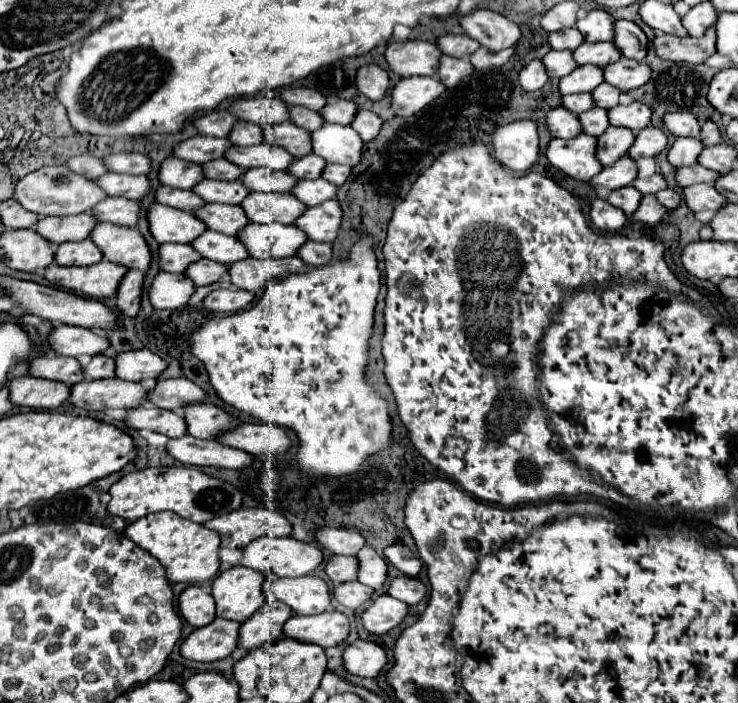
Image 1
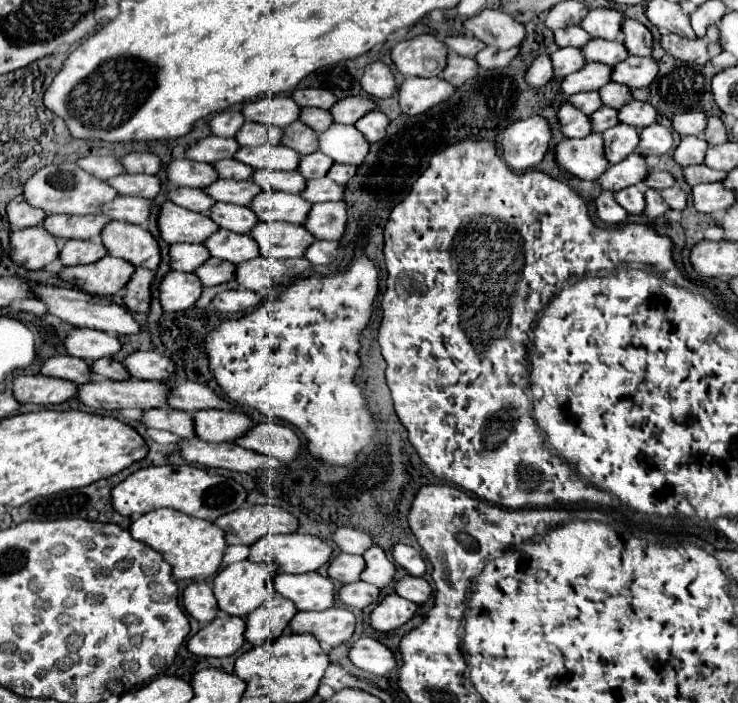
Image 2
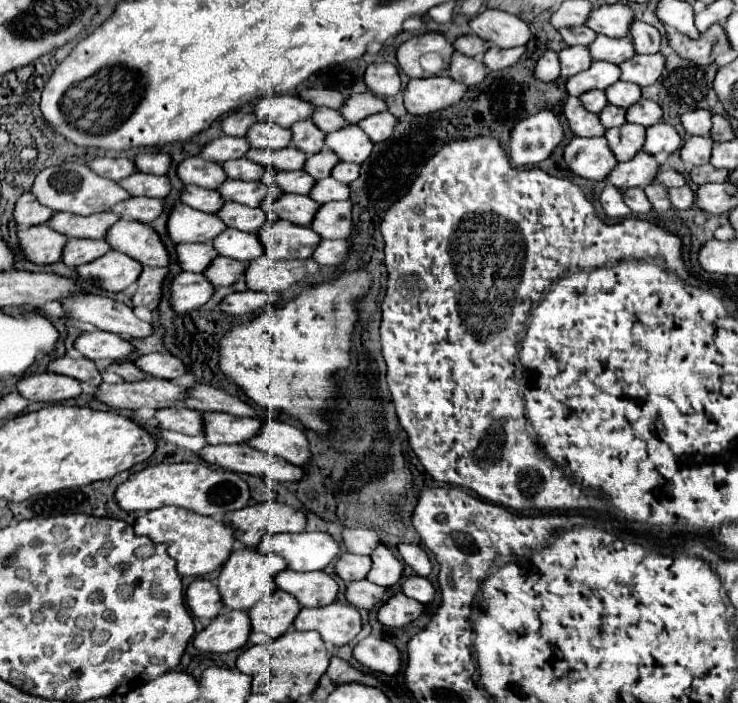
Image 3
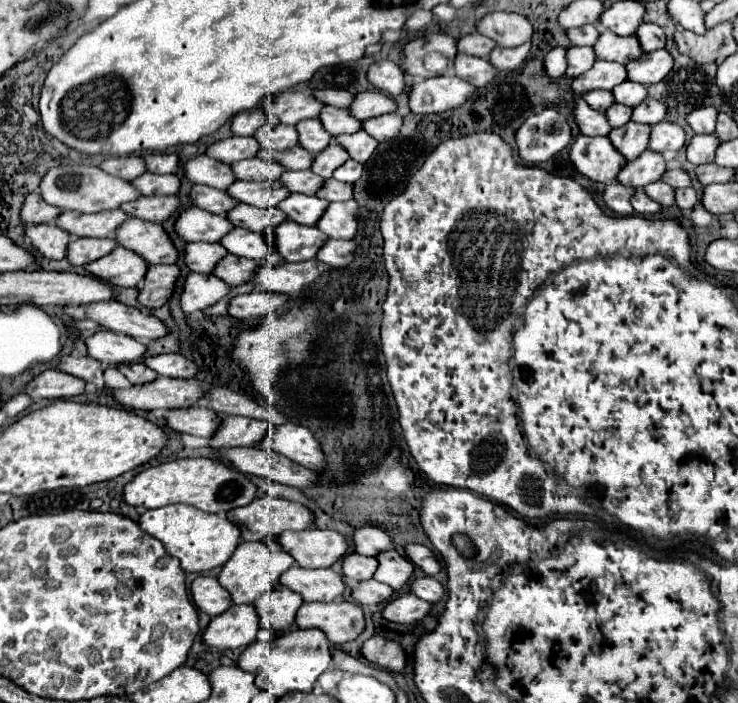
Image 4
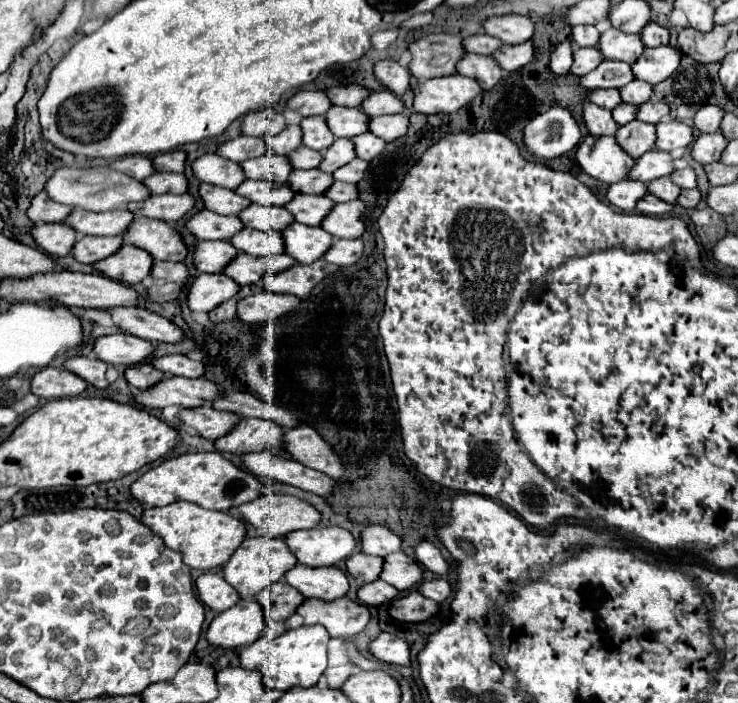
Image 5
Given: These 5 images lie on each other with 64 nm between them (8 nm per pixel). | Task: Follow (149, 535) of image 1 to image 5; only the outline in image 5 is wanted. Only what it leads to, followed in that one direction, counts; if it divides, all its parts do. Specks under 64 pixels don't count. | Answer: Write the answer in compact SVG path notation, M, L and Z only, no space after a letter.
M174 502L160 508L146 508L142 514L142 524L146 524L154 534L158 534L170 550L182 554L184 564L194 570L210 570L216 566L224 566L234 550L242 544L244 524L240 520L230 518L226 512L204 510L196 504Z

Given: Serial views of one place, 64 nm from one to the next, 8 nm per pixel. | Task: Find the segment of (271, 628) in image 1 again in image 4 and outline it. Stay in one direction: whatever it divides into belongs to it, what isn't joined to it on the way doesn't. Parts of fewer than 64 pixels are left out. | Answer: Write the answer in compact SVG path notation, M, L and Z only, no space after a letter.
M276 584L272 592L266 592L260 596L260 600L254 604L258 618L260 618L260 628L272 630L276 634L282 634L294 624L294 616L300 608L302 600L296 596L296 592L284 588L282 584Z

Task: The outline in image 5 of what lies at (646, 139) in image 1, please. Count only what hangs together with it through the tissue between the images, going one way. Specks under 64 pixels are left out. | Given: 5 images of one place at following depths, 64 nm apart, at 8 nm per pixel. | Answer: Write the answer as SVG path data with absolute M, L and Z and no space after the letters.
M664 120L656 124L656 148L670 152L676 148L686 148L694 140L692 128L676 120Z

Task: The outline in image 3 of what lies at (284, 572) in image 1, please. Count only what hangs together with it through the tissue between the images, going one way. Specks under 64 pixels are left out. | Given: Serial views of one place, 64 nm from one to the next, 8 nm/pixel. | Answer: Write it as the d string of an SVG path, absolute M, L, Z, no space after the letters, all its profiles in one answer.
M324 532L270 534L258 544L260 554L282 556L290 570L308 572L326 568L340 552L338 542Z

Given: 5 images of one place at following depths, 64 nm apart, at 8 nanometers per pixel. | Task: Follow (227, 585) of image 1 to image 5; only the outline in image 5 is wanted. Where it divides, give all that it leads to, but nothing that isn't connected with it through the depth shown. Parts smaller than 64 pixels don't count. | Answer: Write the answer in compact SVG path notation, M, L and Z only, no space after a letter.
M246 538L232 554L232 560L228 560L222 574L224 574L224 580L232 588L236 588L238 596L246 598L246 596L258 596L272 582L282 580L284 574L296 566L296 562L298 562L296 556L288 552L288 546L284 544L282 538Z

